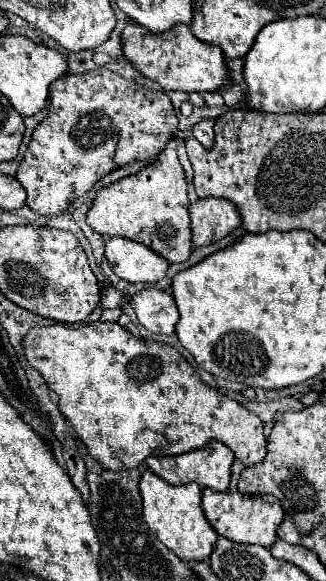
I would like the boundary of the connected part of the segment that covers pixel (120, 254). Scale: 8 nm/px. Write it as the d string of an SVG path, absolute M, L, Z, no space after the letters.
M121 237L107 239L105 257L113 273L129 283L157 283L169 267L169 261L151 253L149 247Z

